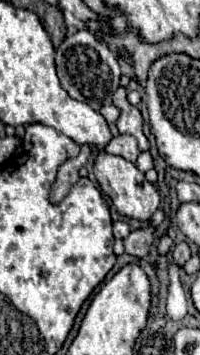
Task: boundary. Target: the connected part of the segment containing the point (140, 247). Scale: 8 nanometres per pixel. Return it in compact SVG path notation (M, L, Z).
M158 209L158 211L150 217L150 221L148 221L146 227L134 229L134 231L124 239L126 253L130 253L130 255L134 255L134 257L138 257L138 259L146 257L146 255L148 255L148 249L150 249L150 245L152 245L152 241L154 241L154 231L156 231L156 227L162 223L162 219L164 219L164 213Z

